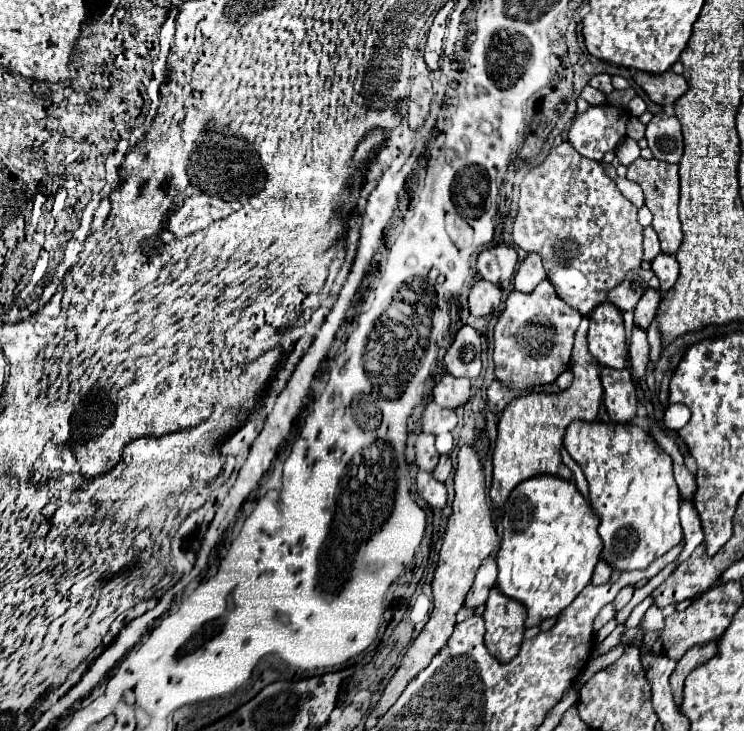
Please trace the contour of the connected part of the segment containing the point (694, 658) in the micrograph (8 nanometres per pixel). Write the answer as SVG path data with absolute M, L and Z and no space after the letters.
M707 643L705 647L693 647L677 663L677 669L671 675L671 691L673 691L673 697L675 697L677 705L681 705L681 701L683 701L683 683L685 683L685 677L695 667L699 667L703 661L711 659L715 655L715 647L717 647L717 643Z

